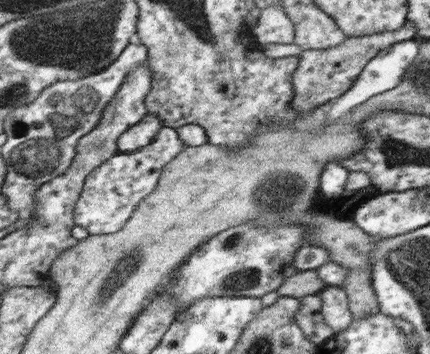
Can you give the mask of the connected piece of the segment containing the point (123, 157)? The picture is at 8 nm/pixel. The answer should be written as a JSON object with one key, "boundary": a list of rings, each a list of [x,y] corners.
{"boundary":[[[188,124],[181,128],[164,126],[154,142],[136,152],[121,152],[98,167],[88,179],[86,189],[76,210],[78,225],[92,235],[118,233],[130,221],[136,208],[161,187],[166,166],[174,162],[187,147],[201,146],[209,142],[206,128]]]}

